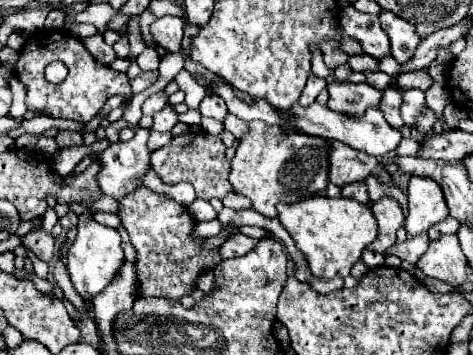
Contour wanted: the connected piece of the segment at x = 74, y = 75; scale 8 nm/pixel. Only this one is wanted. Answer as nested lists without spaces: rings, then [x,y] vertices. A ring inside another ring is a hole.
[[[38,31],[28,37],[20,59],[16,63],[16,75],[26,85],[26,107],[38,115],[70,119],[78,123],[88,123],[98,117],[104,103],[112,95],[132,95],[126,73],[118,73],[108,65],[98,63],[80,39],[64,31]],[[60,59],[68,67],[68,77],[60,85],[52,85],[44,79],[44,67],[50,61]]]

